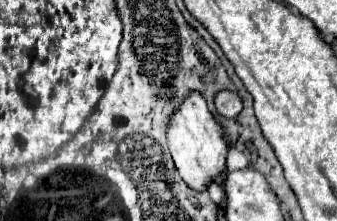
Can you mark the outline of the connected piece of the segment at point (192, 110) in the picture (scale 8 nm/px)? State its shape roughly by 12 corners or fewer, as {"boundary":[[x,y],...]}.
{"boundary":[[196,90],[166,138],[190,188],[224,174],[228,142]]}

